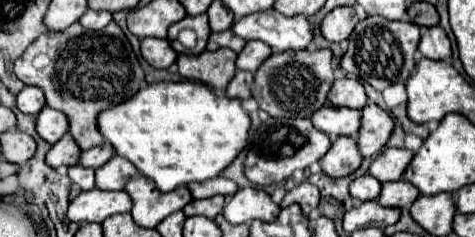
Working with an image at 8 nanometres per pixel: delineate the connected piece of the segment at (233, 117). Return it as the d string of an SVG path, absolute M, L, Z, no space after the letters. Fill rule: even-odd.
M193 81L147 85L131 99L97 115L97 129L105 141L151 179L161 193L219 175L245 147L249 125L251 119L239 99L217 97L207 85Z

